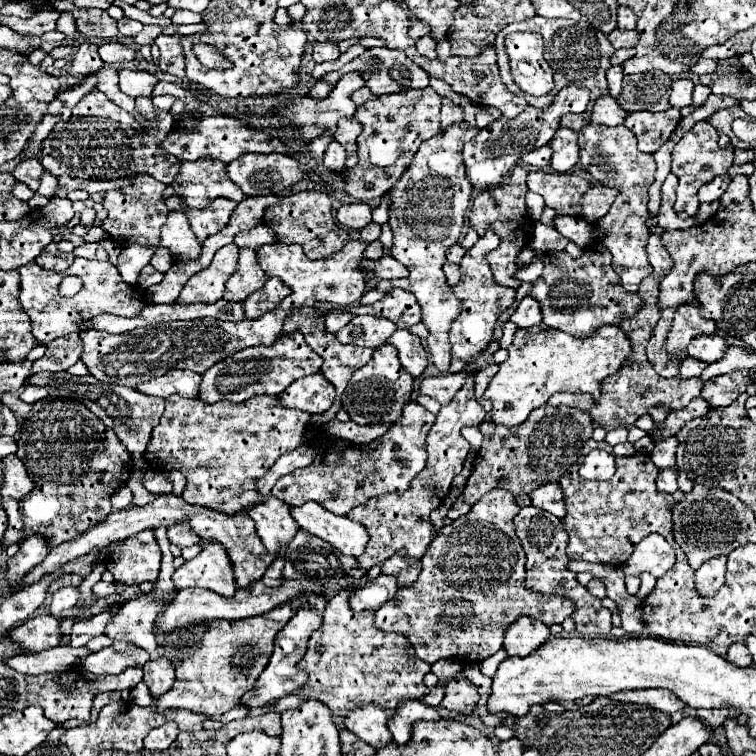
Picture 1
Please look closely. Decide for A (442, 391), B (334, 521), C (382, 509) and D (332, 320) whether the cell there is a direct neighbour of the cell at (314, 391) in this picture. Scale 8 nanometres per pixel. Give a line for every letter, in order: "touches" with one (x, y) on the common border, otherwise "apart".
A: apart
B: apart
C: apart
D: apart

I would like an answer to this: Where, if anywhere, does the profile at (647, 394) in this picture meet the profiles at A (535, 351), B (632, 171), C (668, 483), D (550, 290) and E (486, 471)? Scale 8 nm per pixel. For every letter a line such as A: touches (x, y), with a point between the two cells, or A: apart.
A: touches (605, 379)
B: touches (647, 258)
C: apart
D: touches (630, 316)
E: touches (575, 408)

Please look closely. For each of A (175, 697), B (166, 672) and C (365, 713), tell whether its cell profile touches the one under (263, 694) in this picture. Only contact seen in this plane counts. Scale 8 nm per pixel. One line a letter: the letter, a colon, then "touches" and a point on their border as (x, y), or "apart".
A: touches (270, 656)
B: apart
C: apart

